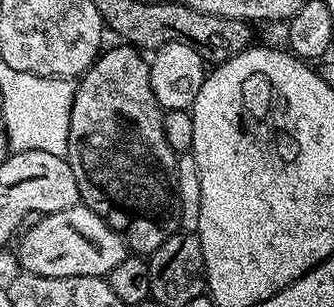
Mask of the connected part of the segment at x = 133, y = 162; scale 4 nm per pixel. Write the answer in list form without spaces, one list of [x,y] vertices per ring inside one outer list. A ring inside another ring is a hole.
[[[125,42],[119,43],[117,46],[119,48],[108,49],[109,47],[107,47],[95,60],[92,67],[87,72],[82,73],[77,81],[72,104],[72,118],[68,128],[66,156],[72,166],[72,174],[76,174],[81,207],[92,210],[97,216],[104,218],[104,222],[112,230],[121,234],[122,239],[126,242],[127,249],[131,253],[149,258],[154,255],[156,250],[160,250],[160,246],[164,246],[164,242],[169,236],[179,231],[182,222],[180,218],[180,198],[178,197],[178,156],[172,150],[172,146],[168,146],[168,138],[164,138],[164,109],[160,106],[160,102],[156,102],[156,94],[152,94],[149,59],[139,49]]]

